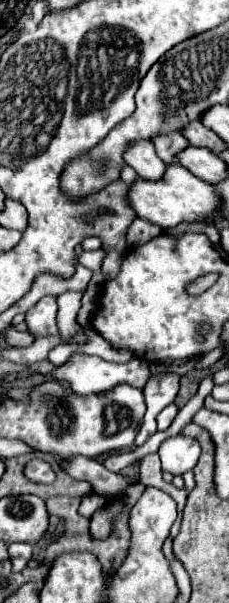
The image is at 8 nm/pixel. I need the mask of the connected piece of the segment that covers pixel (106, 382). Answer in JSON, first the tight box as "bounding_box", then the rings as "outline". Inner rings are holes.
{"bounding_box":[52,355,150,395],"outline":[[[72,355],[62,367],[52,371],[52,377],[66,381],[78,395],[90,395],[110,391],[118,383],[128,383],[142,389],[150,373],[146,369],[146,361],[138,357],[124,365],[114,365],[112,361],[104,361],[100,357]]]}

